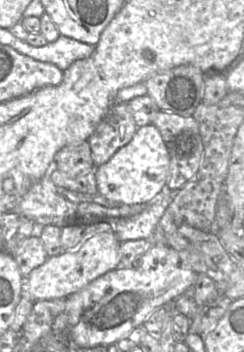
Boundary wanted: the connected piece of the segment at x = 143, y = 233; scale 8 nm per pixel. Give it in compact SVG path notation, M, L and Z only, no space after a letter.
M167 186L144 209L130 217L120 217L107 220L120 242L145 239L150 240L153 232L170 204L173 194Z

